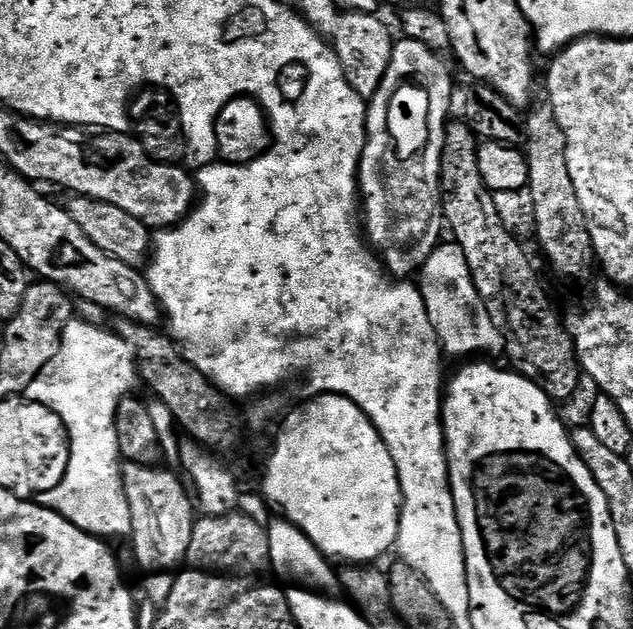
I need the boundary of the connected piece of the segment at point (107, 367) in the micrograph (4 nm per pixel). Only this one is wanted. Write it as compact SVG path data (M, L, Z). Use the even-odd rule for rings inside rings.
M75 317L68 321L64 329L60 349L56 349L56 357L52 357L52 361L48 361L44 369L40 369L36 381L32 381L32 385L28 385L24 393L30 402L44 405L52 409L52 413L59 415L66 426L66 434L70 437L70 460L60 485L56 485L56 489L48 489L48 493L40 493L36 502L60 513L64 521L72 521L76 529L89 535L97 535L106 541L111 541L110 539L116 538L117 535L129 536L132 525L128 497L122 488L123 460L118 450L116 425L117 407L139 383L138 365L134 362L134 351L129 343L105 326L86 323L80 317Z

